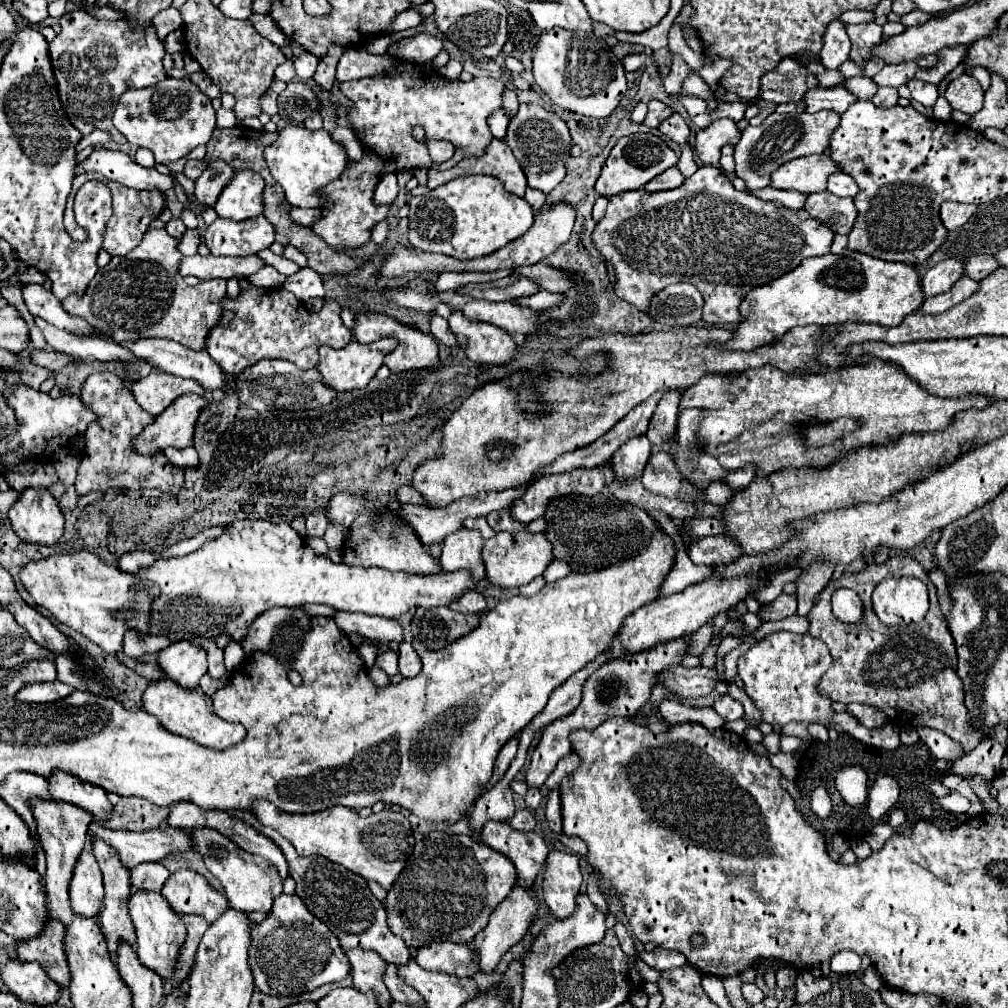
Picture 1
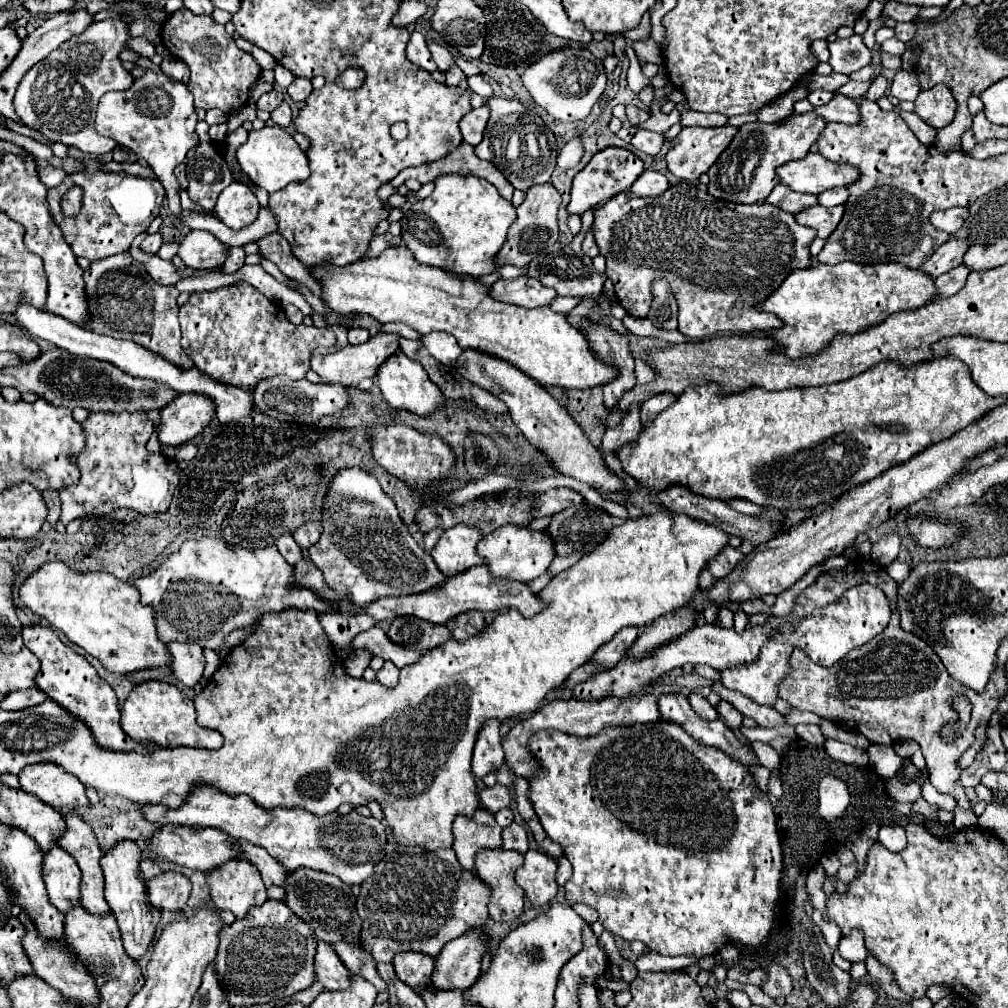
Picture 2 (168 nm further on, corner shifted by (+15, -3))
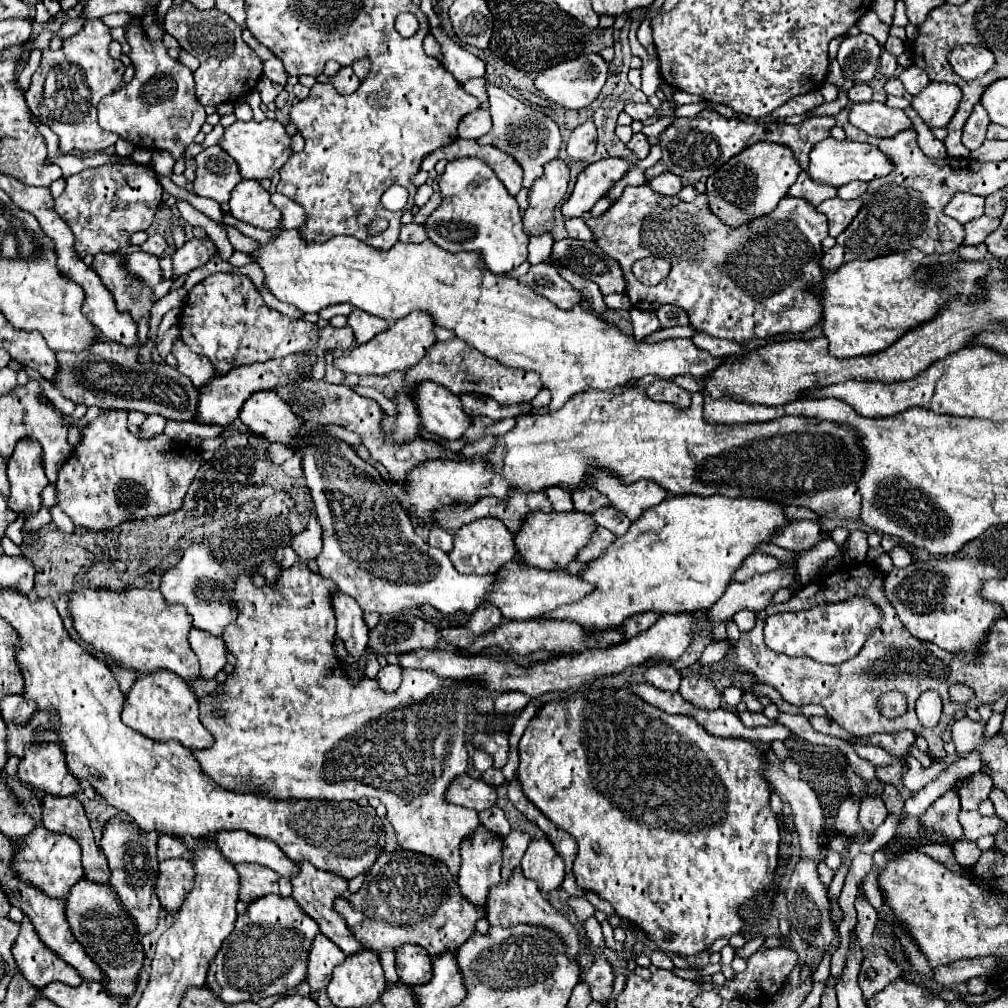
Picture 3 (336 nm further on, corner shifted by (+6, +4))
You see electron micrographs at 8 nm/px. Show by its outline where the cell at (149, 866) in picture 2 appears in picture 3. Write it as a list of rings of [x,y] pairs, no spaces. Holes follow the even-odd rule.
[[[161,834],[157,842],[157,860],[171,860],[171,858],[181,858],[185,856],[185,844],[179,838],[173,838],[171,834]]]

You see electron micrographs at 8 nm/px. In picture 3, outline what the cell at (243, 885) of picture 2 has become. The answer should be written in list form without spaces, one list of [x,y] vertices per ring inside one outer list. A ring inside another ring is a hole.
[[[237,864],[235,866],[239,880],[241,880],[241,890],[239,890],[239,900],[245,904],[251,904],[257,898],[263,898],[267,894],[279,894],[279,876],[273,874],[273,870],[257,864]]]

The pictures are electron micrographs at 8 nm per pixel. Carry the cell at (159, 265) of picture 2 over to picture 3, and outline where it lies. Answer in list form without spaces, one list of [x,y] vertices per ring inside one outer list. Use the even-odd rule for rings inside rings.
[[[133,252],[125,256],[125,266],[129,268],[129,272],[137,274],[137,278],[141,278],[143,282],[147,282],[147,286],[157,286],[163,280],[161,274],[161,266],[159,266],[159,258],[149,254],[149,252]]]

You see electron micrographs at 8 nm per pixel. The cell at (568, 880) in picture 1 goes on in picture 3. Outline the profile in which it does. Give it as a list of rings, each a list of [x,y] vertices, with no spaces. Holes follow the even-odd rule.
[[[547,838],[529,842],[529,848],[521,860],[521,868],[523,876],[535,880],[543,894],[557,890],[565,876],[563,858],[557,854],[557,850]]]

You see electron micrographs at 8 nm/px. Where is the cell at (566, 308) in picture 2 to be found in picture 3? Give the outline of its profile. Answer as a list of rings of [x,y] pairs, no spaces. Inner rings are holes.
[[[607,294],[605,296],[605,304],[613,310],[631,310],[631,302],[627,298],[627,294]]]

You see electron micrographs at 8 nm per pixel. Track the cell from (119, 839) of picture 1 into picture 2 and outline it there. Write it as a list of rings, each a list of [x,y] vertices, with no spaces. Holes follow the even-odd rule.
[[[164,825],[162,829],[158,829],[152,839],[148,841],[150,849],[158,855],[164,857],[176,865],[188,867],[188,869],[198,869],[202,873],[208,873],[236,857],[240,857],[240,847],[236,845],[236,841],[232,837],[228,837],[224,831],[220,829],[188,829],[188,827],[180,827],[180,825]]]

